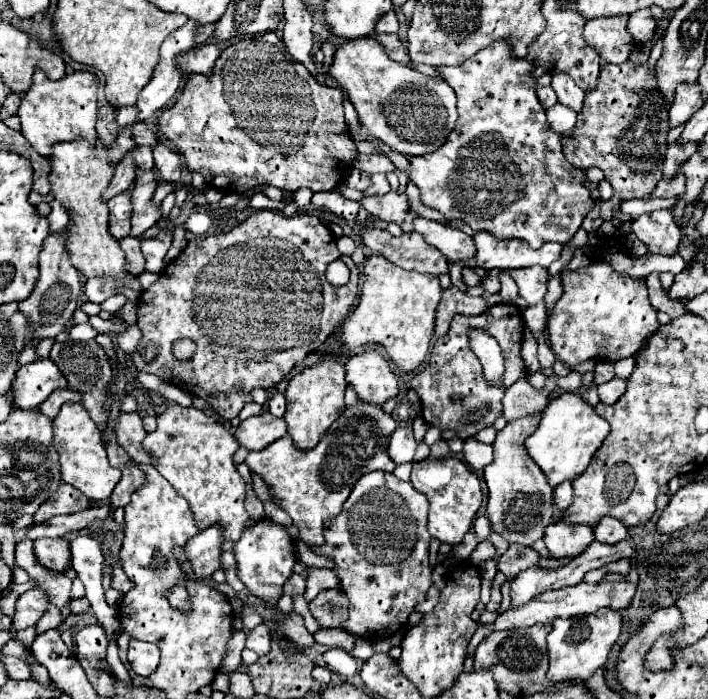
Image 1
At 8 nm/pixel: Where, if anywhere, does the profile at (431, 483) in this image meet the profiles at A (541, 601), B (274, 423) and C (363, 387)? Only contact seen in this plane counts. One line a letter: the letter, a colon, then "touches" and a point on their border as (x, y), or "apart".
A: apart
B: apart
C: apart

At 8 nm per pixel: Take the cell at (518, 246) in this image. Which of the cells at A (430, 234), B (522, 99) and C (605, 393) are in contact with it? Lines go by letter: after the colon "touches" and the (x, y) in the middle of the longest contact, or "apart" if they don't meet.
A: touches (474, 247)
B: touches (519, 238)
C: apart

